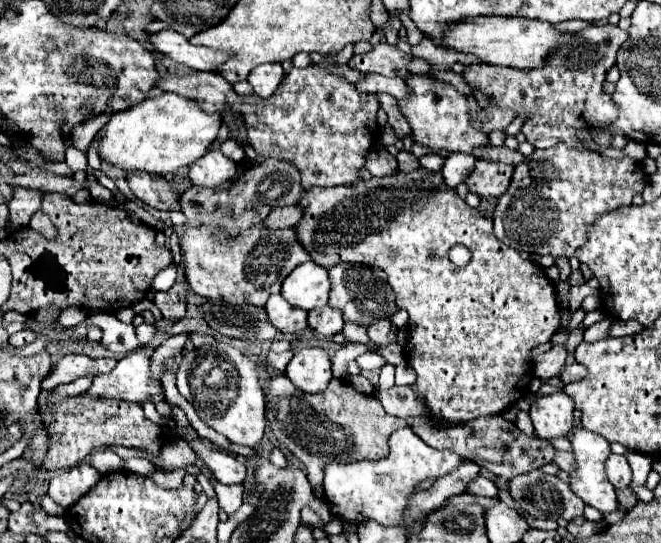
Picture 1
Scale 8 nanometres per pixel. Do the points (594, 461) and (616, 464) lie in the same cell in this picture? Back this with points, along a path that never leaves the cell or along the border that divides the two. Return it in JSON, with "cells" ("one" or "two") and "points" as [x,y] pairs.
{"cells":"two","points":[[612,454],[605,461],[605,473],[609,483],[616,490]]}

